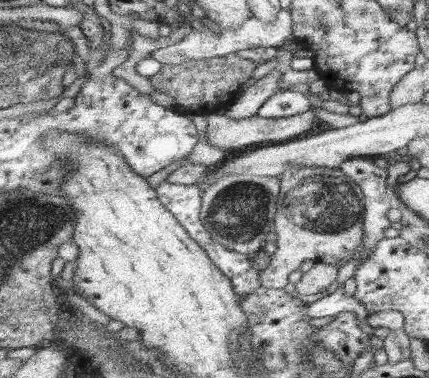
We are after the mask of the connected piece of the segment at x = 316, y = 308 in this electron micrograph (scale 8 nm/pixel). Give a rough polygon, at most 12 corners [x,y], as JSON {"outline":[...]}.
{"outline":[[344,286],[311,299],[309,316],[321,322],[342,312],[354,312],[359,322],[369,316],[366,306]]}

